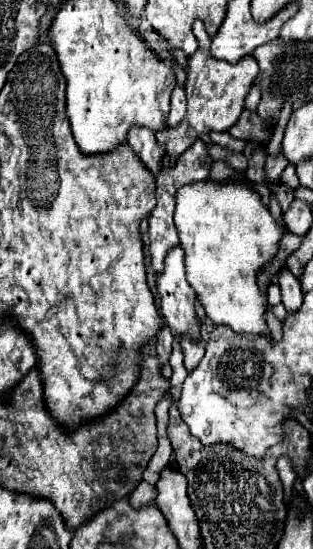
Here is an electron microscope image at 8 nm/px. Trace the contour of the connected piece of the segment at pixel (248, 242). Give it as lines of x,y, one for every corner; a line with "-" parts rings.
241,178
227,184
213,180
187,184
177,194
175,226
185,252
187,282
197,292
207,318
215,326
229,326
233,332
271,338
265,322
269,310
267,290
259,288
257,276
277,254
285,228
273,220
271,212
261,204
259,194

